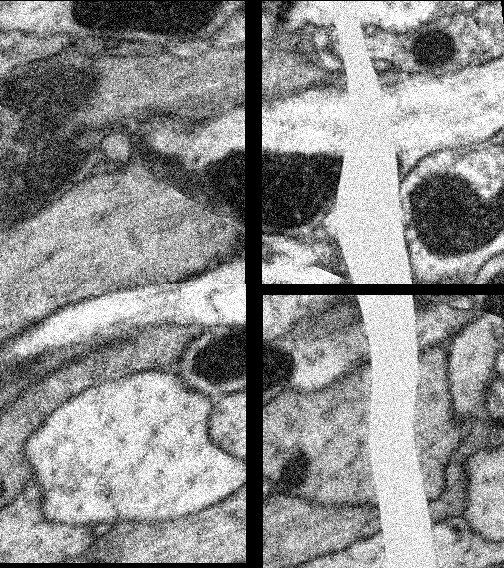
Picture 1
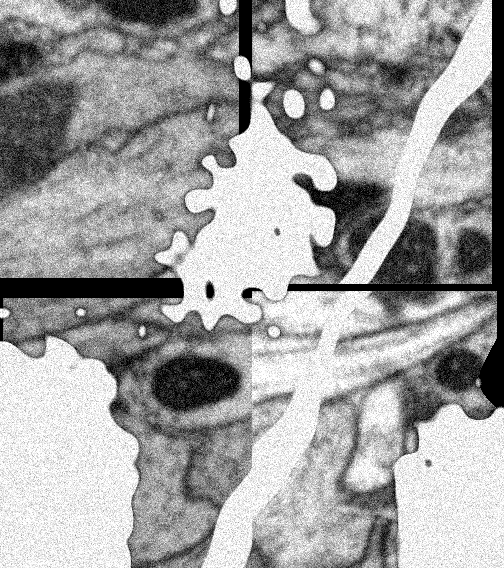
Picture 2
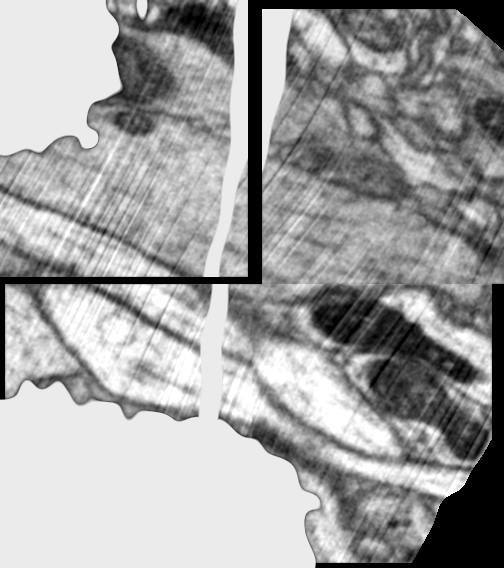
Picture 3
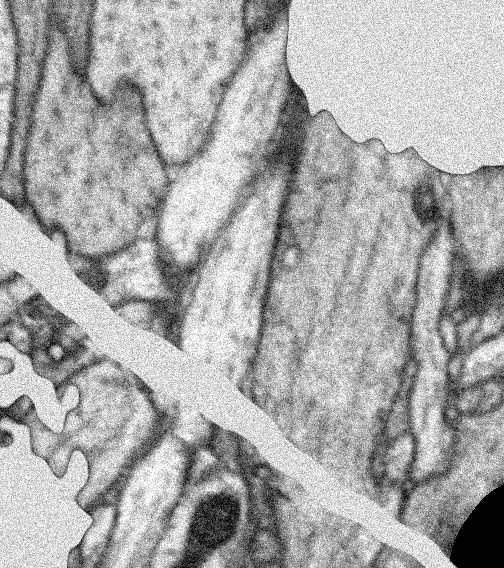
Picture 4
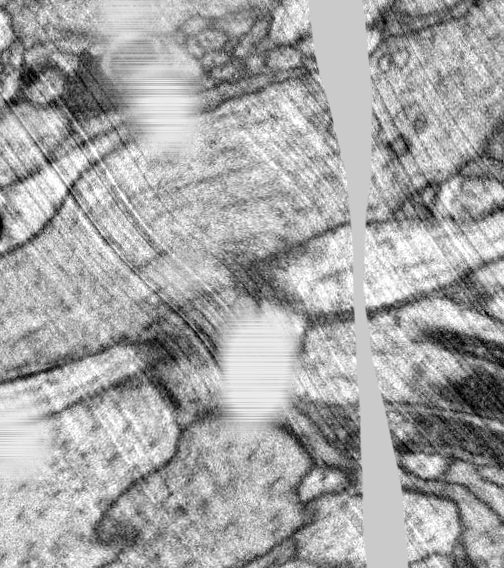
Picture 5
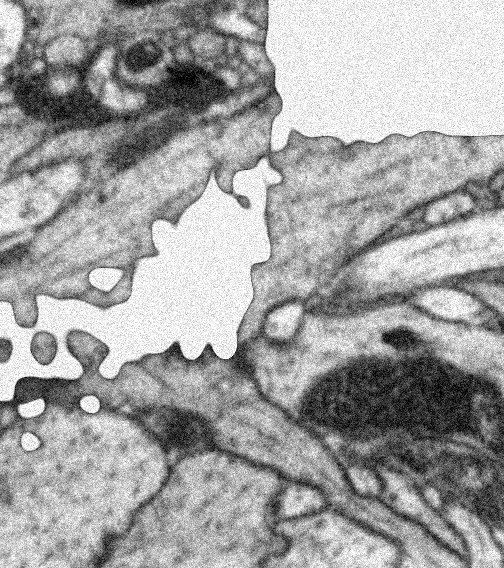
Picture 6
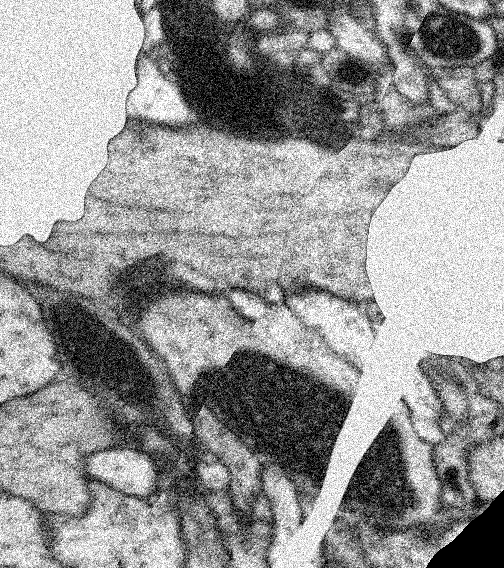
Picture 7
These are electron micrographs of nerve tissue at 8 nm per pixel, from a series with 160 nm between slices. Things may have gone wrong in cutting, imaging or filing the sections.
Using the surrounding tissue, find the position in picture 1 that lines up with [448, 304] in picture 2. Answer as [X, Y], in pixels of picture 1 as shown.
[497, 230]

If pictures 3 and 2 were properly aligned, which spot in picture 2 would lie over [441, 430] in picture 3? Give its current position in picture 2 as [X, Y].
[455, 251]

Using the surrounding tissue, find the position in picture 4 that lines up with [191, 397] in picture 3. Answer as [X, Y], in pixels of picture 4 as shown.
[156, 276]

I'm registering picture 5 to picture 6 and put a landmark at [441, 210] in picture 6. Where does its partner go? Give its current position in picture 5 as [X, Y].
[460, 203]

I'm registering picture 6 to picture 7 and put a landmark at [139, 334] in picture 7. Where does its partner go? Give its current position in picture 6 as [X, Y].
[208, 397]

